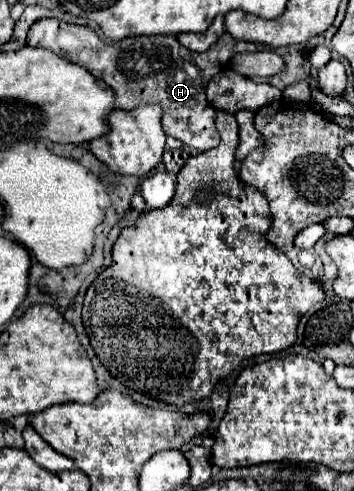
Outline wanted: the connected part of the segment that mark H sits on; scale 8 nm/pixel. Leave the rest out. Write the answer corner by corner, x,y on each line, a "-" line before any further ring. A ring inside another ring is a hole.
40,19
30,31
26,45
42,47
58,55
70,55
74,63
82,63
96,79
102,79
112,87
116,109
134,109
136,103
156,103
164,111
164,131
184,145
200,151
214,149
218,145
216,131
216,109
208,103
204,91
208,81
222,71
224,59
230,59
238,51
254,51
254,43
234,41
224,33
216,45
204,53
188,51
176,39
176,35
130,35
120,43
104,43
94,29
86,25
70,25
60,19
-
92,37
96,45
92,47

